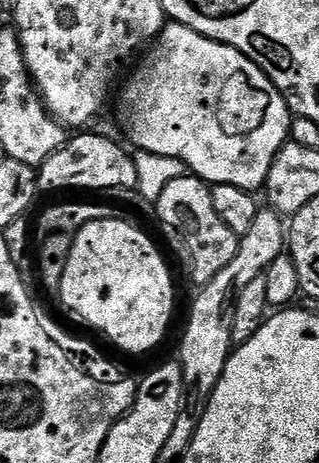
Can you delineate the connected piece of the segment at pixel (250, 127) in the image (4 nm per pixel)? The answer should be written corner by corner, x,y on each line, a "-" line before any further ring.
167,23
155,39
152,58
131,76
120,98
120,120
135,149
180,159
195,177
209,185
232,184
248,191
261,189
275,156
290,135
293,115
269,76
243,53
213,41
191,26

